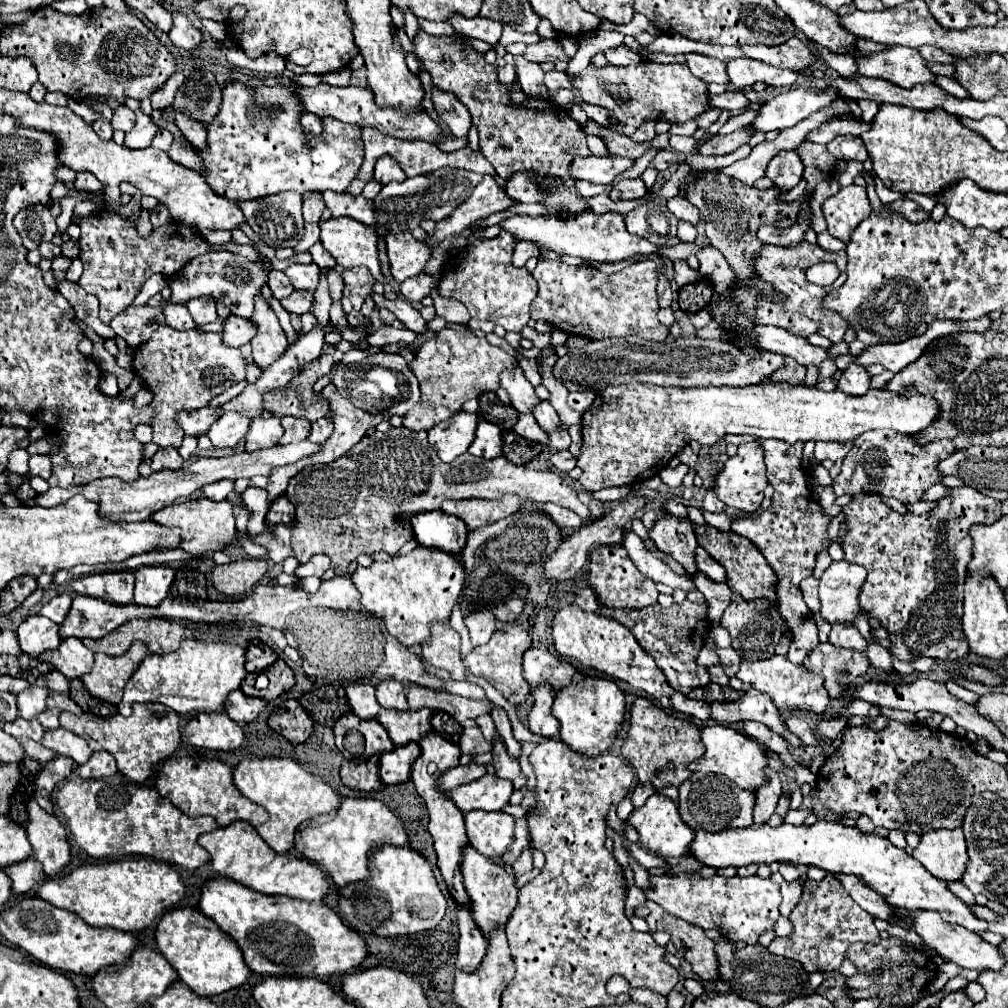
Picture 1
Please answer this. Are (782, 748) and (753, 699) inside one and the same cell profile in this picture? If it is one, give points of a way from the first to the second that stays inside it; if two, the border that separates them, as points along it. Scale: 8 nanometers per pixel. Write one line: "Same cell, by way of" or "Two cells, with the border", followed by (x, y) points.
Two cells, with the border (741, 725), (745, 721), (762, 722), (769, 729), (784, 737), (785, 741), (789, 742), (789, 744)

